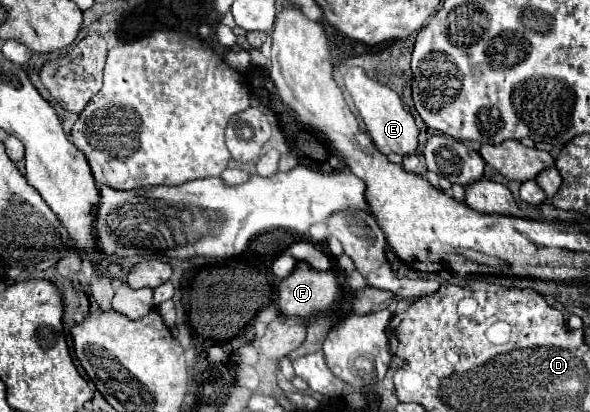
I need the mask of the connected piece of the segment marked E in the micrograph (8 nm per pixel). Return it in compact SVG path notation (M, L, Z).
M351 67L345 73L345 87L353 97L353 103L355 103L357 111L359 111L359 115L361 115L365 127L367 127L367 133L371 135L371 139L375 141L377 149L383 155L389 155L389 153L413 155L415 153L417 135L419 135L419 131L415 127L415 119L411 117L411 113L407 113L403 109L399 95L391 87L369 79L367 73L361 67Z

